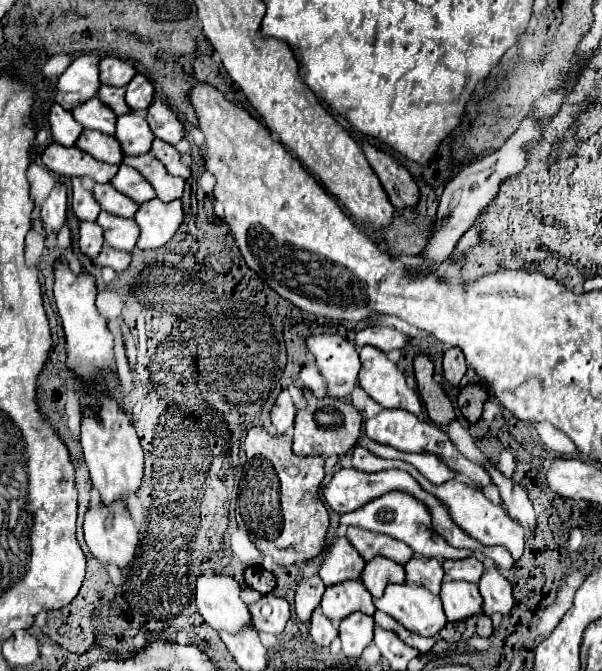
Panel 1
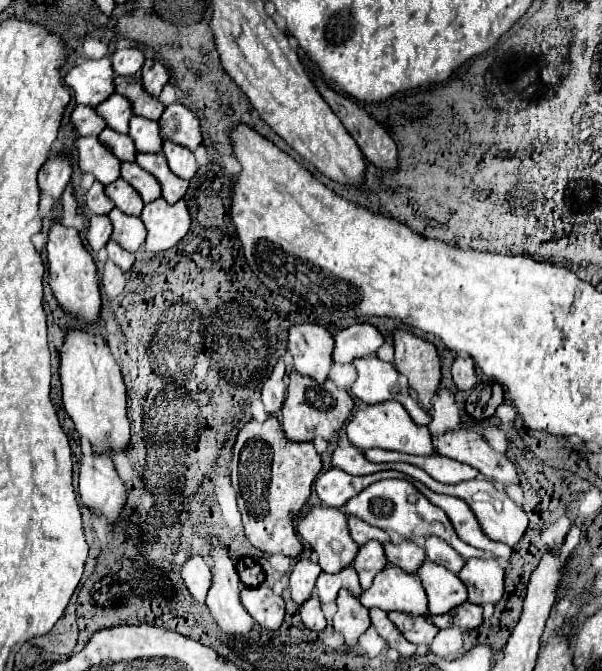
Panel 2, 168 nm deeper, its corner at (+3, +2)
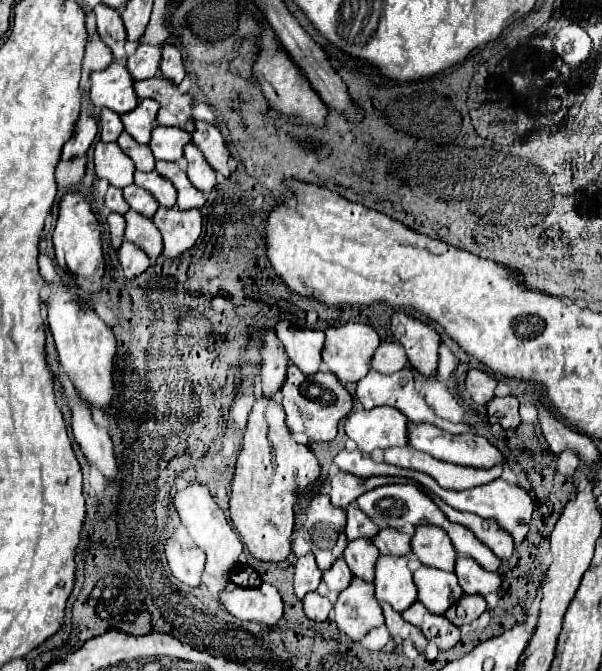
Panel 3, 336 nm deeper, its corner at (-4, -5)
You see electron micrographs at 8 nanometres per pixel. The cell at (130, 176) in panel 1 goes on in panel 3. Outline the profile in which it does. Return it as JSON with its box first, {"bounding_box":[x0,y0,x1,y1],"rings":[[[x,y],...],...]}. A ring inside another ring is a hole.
{"bounding_box":[135,172,177,208],"rings":[[[135,172],[135,184],[149,190],[161,206],[171,208],[177,202],[177,190],[171,180],[163,178],[159,172]]]}

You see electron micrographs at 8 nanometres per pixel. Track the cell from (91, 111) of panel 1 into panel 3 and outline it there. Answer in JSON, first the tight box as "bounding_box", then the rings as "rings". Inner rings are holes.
{"bounding_box":[121,100,159,144],"rings":[[[143,100],[135,110],[131,110],[129,114],[123,114],[121,120],[125,124],[125,130],[139,144],[149,144],[151,130],[157,126],[157,112],[159,112],[159,102]]]}

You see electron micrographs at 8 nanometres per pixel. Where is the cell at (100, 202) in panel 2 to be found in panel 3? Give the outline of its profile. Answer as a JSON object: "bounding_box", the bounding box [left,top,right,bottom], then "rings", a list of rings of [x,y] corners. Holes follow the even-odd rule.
{"bounding_box":[105,186,129,214],"rings":[[[109,186],[107,194],[105,194],[105,206],[111,210],[111,212],[117,212],[117,214],[125,214],[129,210],[125,198],[123,198],[123,190],[119,188],[113,188]]]}

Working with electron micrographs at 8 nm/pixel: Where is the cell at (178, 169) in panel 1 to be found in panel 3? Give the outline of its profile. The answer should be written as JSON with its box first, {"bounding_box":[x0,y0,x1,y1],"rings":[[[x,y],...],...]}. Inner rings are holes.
{"bounding_box":[185,144,215,192],"rings":[[[195,144],[185,146],[185,158],[189,162],[187,176],[189,180],[203,192],[211,192],[215,186],[215,170],[209,166],[209,162],[203,158],[203,152],[197,150]]]}

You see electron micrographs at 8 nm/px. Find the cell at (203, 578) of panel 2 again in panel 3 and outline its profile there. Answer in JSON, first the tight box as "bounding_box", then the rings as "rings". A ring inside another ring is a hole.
{"bounding_box":[165,538,205,586],"rings":[[[167,538],[165,556],[167,556],[167,564],[175,578],[181,578],[181,582],[189,586],[199,586],[203,566],[205,566],[203,550],[181,548],[181,544],[175,538]]]}

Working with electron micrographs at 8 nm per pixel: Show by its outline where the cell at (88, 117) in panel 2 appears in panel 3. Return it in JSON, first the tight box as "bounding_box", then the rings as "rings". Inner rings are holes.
{"bounding_box":[101,108,123,142],"rings":[[[109,108],[101,110],[101,140],[103,142],[115,142],[119,134],[123,132],[123,122],[121,116]]]}

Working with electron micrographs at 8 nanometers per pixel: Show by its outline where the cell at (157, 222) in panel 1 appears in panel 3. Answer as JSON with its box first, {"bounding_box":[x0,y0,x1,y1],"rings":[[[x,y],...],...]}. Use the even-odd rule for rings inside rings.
{"bounding_box":[153,206,201,258],"rings":[[[161,206],[153,216],[153,222],[163,234],[165,244],[163,254],[169,258],[175,258],[185,250],[189,250],[201,234],[201,214],[197,208],[179,210],[177,206],[173,208]]]}

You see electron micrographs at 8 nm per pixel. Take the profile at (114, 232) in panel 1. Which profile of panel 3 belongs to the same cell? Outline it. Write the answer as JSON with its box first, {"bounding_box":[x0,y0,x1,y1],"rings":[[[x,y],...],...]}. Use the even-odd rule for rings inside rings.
{"bounding_box":[125,210,163,262],"rings":[[[129,210],[125,214],[125,220],[127,220],[125,238],[129,242],[137,244],[139,248],[143,248],[147,252],[147,256],[155,262],[159,258],[159,254],[163,252],[163,242],[161,242],[161,234],[159,234],[157,226],[151,222],[151,218],[143,218],[135,210]]]}

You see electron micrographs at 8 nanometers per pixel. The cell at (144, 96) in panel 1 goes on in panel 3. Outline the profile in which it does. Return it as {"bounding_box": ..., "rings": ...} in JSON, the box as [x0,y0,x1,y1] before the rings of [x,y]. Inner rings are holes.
{"bounding_box":[161,44,185,84],"rings":[[[165,44],[163,46],[163,58],[161,58],[161,74],[165,78],[169,78],[175,84],[181,84],[181,80],[185,78],[185,66],[183,66],[183,58],[177,46],[173,44]]]}

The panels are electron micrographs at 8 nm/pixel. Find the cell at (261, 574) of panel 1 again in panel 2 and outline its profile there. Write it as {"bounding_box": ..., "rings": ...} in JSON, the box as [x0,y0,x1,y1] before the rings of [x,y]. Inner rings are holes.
{"bounding_box":[236,559,264,587],"rings":[[[240,559],[236,569],[240,575],[240,581],[248,587],[258,587],[264,581],[264,571],[262,571],[260,563],[256,563],[254,559]]]}

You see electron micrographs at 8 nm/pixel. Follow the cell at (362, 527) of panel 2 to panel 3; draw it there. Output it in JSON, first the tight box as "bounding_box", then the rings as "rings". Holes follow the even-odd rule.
{"bounding_box":[345,502,377,540],"rings":[[[353,502],[351,506],[347,506],[347,526],[345,526],[345,534],[349,540],[355,538],[373,538],[377,534],[377,526],[371,522],[371,518],[367,518],[359,506]]]}

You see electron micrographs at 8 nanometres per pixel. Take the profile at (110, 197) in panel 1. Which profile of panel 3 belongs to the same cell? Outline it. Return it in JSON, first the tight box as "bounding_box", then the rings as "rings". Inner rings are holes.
{"bounding_box":[123,184,159,218],"rings":[[[135,184],[125,186],[123,188],[123,194],[125,194],[127,204],[135,212],[139,212],[139,214],[143,214],[147,218],[151,218],[155,214],[155,210],[159,208],[159,202],[153,198],[153,194],[147,192],[147,190],[143,190],[143,188],[139,188],[139,186],[135,186]]]}

